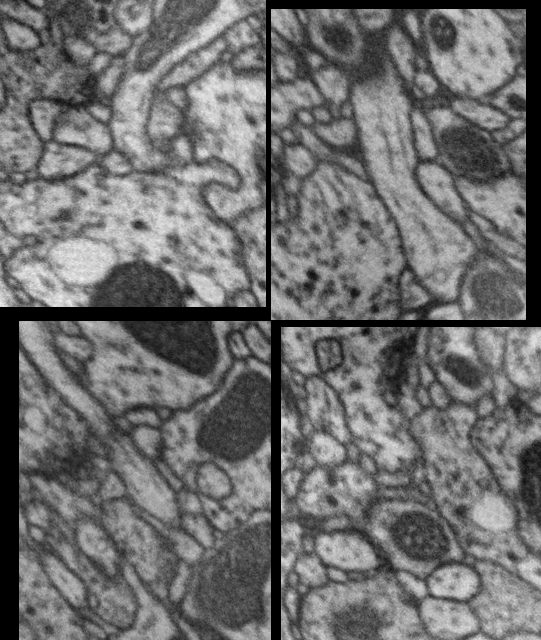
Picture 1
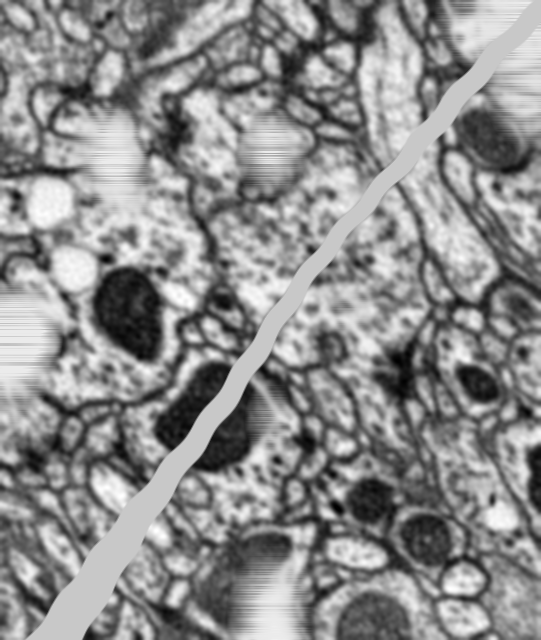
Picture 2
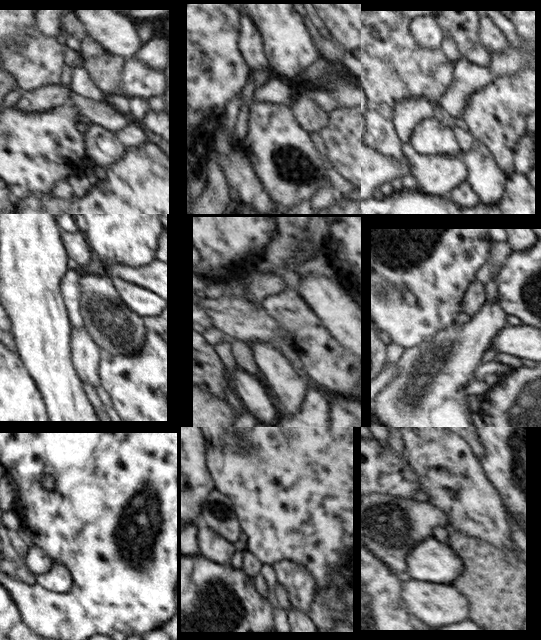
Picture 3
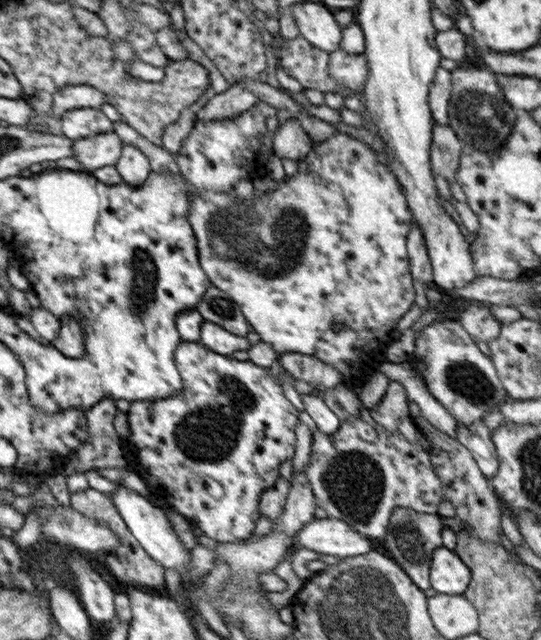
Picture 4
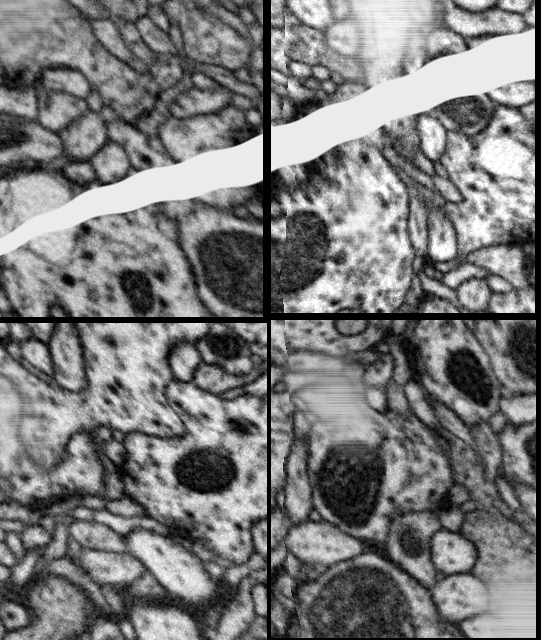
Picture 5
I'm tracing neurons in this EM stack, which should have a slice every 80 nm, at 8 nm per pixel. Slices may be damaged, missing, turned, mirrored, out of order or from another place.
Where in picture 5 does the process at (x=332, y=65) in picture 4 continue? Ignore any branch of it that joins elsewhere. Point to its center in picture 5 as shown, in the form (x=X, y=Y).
(x=345, y=37)

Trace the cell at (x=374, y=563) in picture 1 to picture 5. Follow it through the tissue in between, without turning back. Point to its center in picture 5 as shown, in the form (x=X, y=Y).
(x=318, y=545)

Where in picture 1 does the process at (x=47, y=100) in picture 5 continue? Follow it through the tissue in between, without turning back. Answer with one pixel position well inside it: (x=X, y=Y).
(x=74, y=127)

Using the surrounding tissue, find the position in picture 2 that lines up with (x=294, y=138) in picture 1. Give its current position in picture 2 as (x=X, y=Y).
(x=297, y=119)

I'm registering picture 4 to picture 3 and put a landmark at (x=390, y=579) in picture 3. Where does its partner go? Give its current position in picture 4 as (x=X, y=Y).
(x=418, y=594)

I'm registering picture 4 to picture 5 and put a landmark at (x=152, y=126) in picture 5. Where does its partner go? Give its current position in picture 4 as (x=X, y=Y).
(x=170, y=137)

